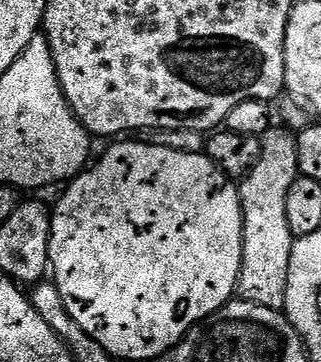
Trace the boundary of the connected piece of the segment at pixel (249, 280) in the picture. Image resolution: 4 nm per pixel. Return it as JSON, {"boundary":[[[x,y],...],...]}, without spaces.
{"boundary":[[[283,125],[275,126],[264,131],[260,138],[260,158],[238,186],[240,203],[244,209],[244,243],[236,294],[245,302],[283,311],[294,241],[290,223],[286,221],[286,196],[290,192],[290,184],[294,184],[300,174],[300,169],[296,134]]]}

